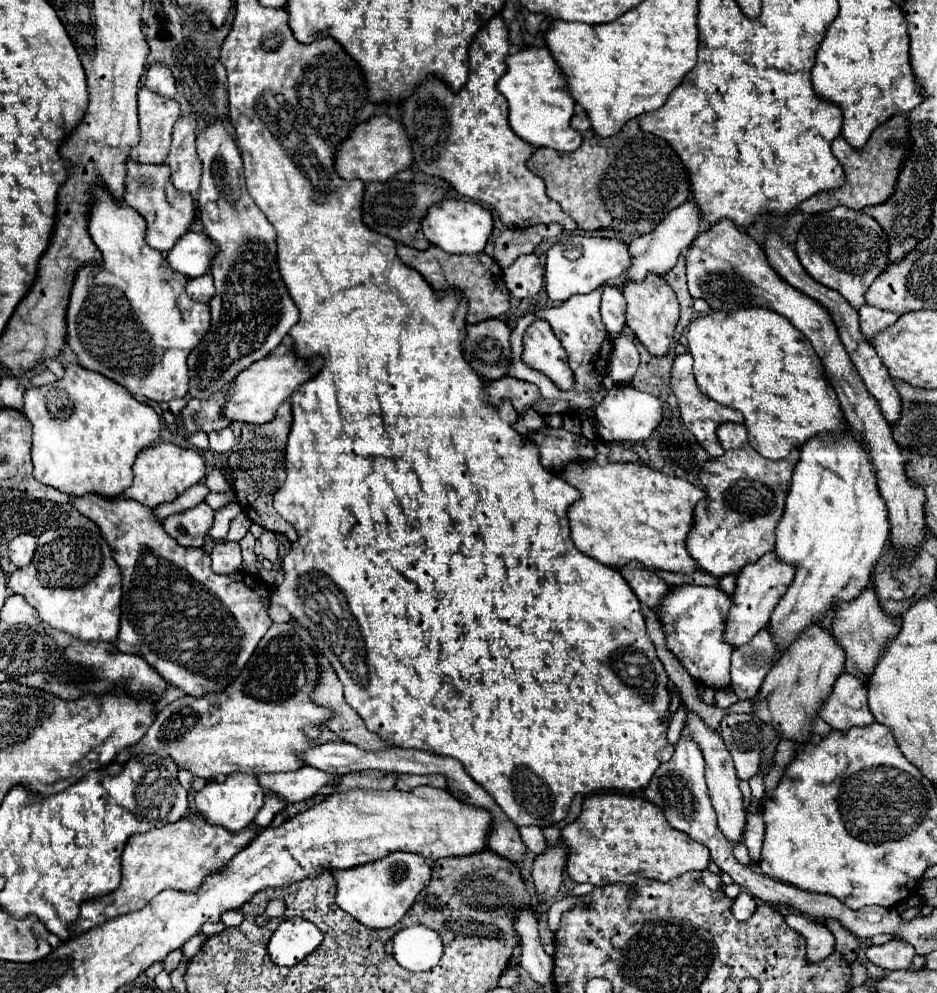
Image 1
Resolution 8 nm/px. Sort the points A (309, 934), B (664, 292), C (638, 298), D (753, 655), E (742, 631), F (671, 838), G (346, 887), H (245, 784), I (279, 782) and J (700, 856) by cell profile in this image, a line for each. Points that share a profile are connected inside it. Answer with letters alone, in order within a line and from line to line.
A
B C
D
E
F J
G
H
I

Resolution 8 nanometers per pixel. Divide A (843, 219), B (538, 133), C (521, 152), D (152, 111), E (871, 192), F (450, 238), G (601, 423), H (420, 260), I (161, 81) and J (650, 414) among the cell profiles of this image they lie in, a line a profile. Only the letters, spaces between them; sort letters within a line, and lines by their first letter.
A
B
C
D
E
F
G J
H
I

